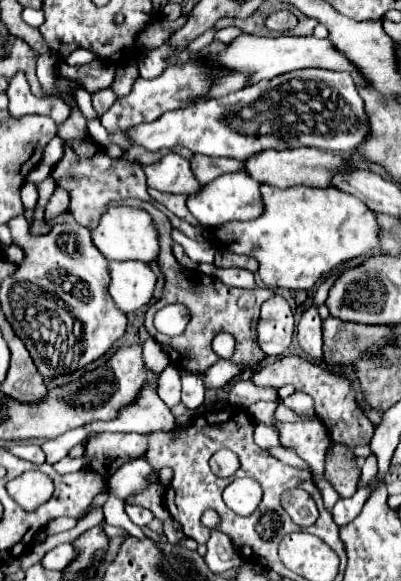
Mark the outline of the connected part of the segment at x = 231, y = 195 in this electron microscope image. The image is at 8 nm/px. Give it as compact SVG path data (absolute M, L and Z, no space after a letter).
M237 171L237 173L227 173L217 179L213 179L209 185L203 185L197 193L187 197L187 209L193 213L193 217L203 225L203 227L215 227L225 221L245 221L245 219L255 219L261 215L263 203L259 195L259 183L253 181L247 173Z

